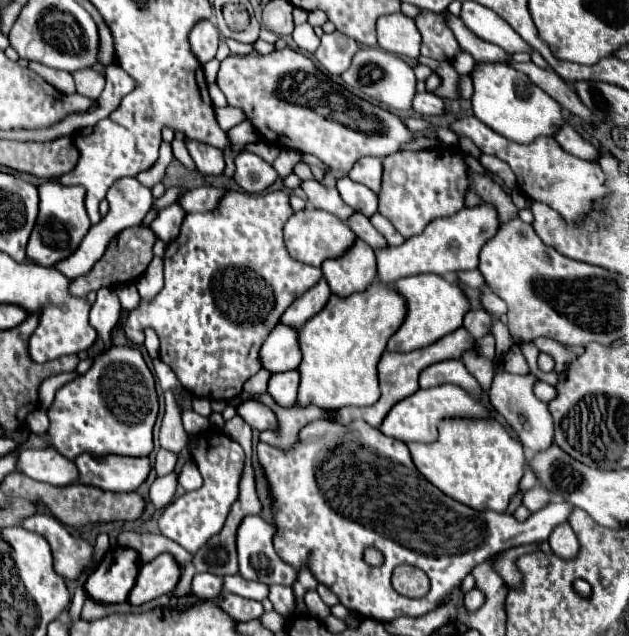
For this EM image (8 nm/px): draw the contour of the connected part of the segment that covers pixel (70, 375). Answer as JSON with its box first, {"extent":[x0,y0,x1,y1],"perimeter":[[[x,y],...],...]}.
{"extent":[39,372,77,408],"perimeter":[[[67,372],[67,374],[57,374],[57,376],[51,376],[47,378],[41,388],[39,388],[39,404],[42,408],[49,408],[53,404],[53,398],[57,394],[57,390],[67,384],[69,380],[73,380],[77,374],[75,372]]]}

